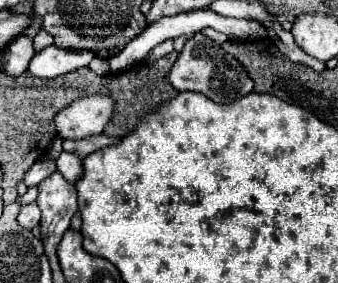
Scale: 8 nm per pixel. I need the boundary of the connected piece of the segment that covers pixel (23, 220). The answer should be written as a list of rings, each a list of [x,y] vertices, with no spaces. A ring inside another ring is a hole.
[[[36,203],[30,205],[22,205],[20,213],[18,213],[18,223],[22,227],[36,227],[40,223],[40,209]]]

